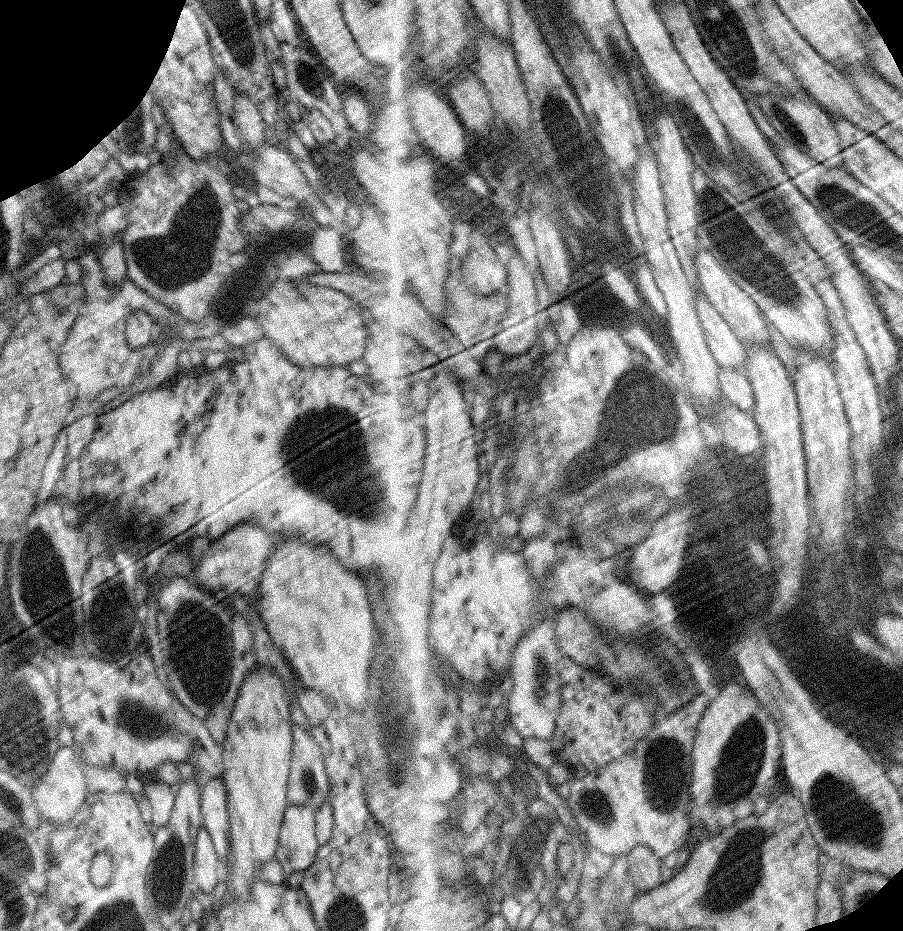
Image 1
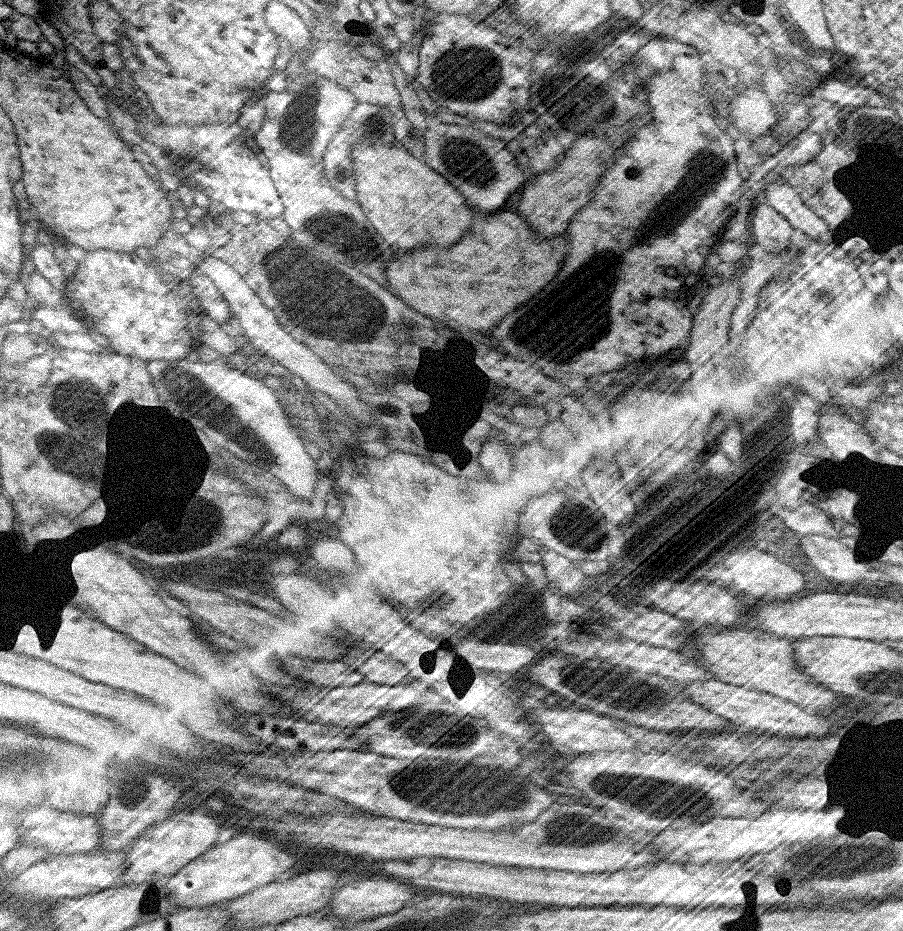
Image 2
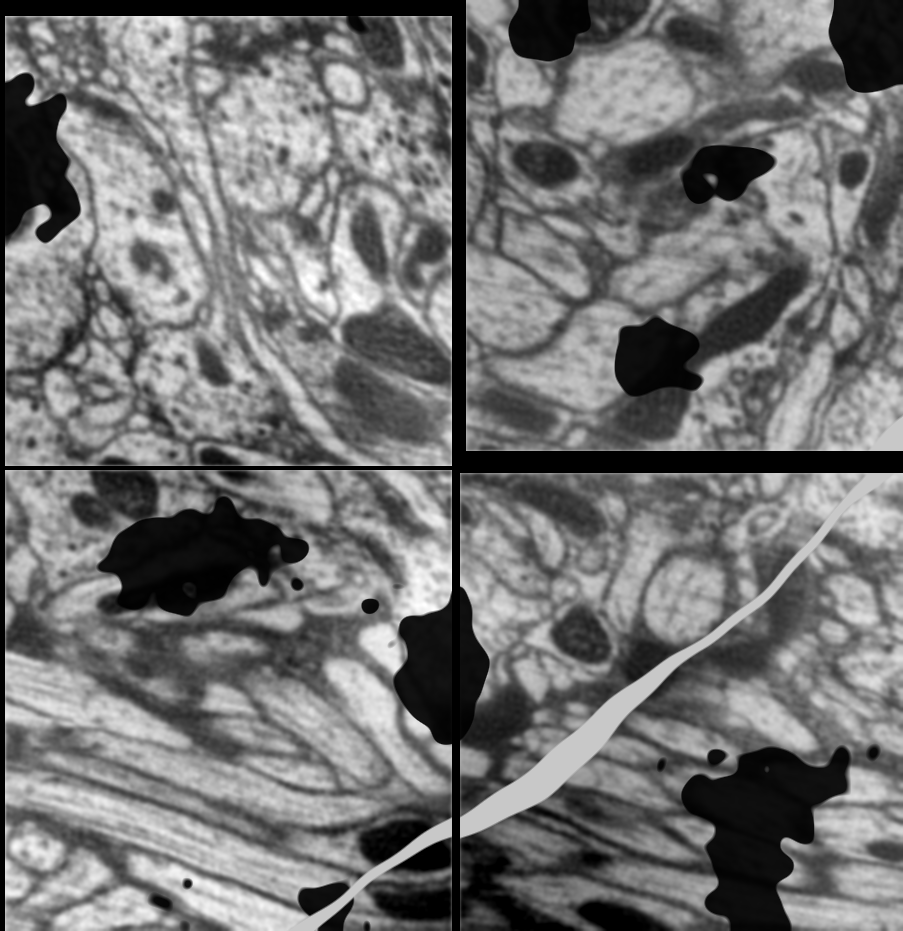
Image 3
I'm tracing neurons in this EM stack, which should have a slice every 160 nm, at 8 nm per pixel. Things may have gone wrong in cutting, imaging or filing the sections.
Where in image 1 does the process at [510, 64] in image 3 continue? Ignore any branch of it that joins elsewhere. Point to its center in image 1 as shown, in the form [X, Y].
[57, 795]

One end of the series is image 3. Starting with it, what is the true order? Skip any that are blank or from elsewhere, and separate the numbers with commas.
3, 2, 1

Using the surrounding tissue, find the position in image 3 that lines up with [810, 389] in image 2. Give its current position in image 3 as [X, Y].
[840, 569]

